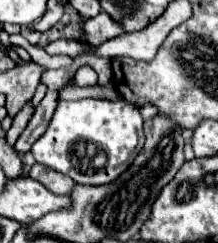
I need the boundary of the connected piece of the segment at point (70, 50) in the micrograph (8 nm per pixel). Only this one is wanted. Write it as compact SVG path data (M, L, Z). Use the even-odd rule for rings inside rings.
M54 40L54 42L46 44L44 50L46 50L48 54L68 54L68 56L74 58L78 52L88 50L88 46L84 46L84 44L76 44L74 40Z

